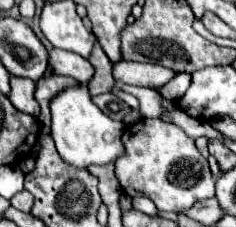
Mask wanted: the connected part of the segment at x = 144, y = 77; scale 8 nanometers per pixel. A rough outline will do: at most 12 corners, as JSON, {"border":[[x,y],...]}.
{"border":[[116,62],[114,78],[156,89],[174,72],[158,64]]}

